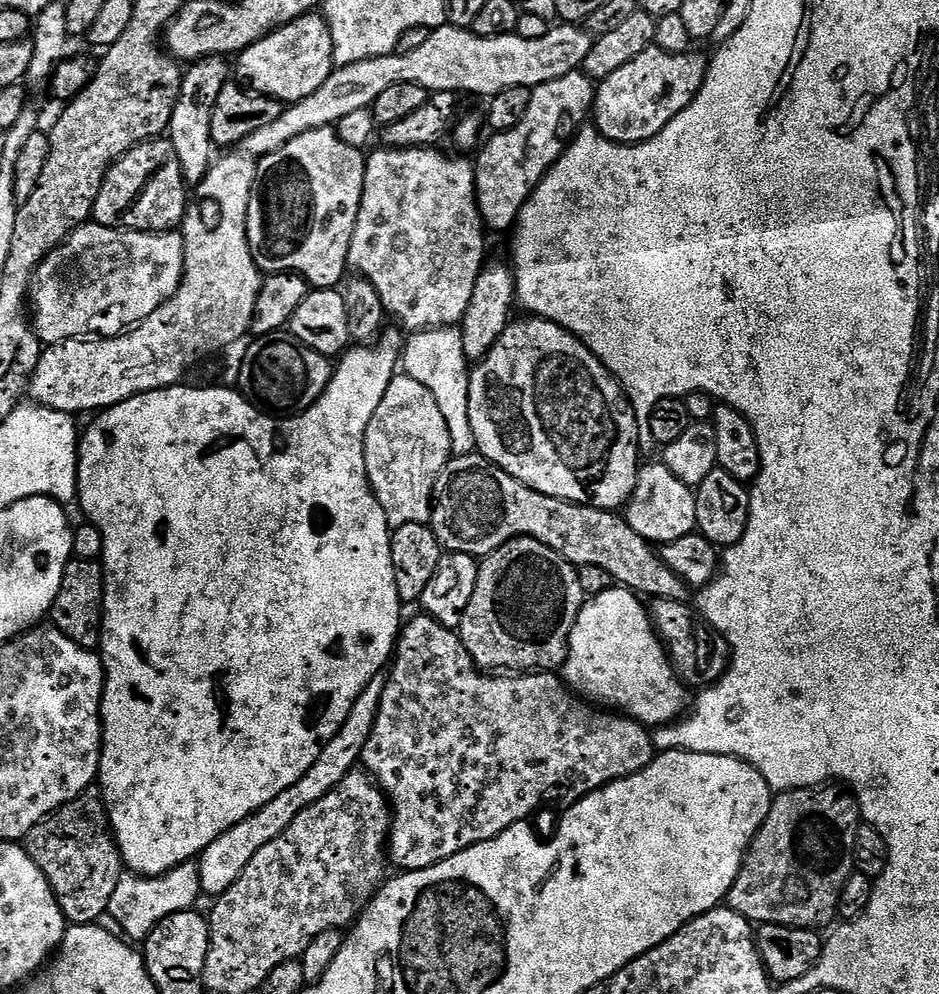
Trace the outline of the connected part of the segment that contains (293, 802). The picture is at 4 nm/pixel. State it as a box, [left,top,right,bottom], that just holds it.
[198,675,384,898]

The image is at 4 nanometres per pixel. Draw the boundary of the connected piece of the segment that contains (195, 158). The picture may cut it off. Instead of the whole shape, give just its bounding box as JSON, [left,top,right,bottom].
[167,55,230,186]

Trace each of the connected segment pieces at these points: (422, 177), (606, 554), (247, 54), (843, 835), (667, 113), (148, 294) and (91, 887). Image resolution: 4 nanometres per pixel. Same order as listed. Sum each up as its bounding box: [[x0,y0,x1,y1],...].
[[348,146,486,332],[432,450,690,601],[235,14,334,105],[727,787,861,930],[594,46,708,144],[30,222,184,345],[22,790,126,925]]

